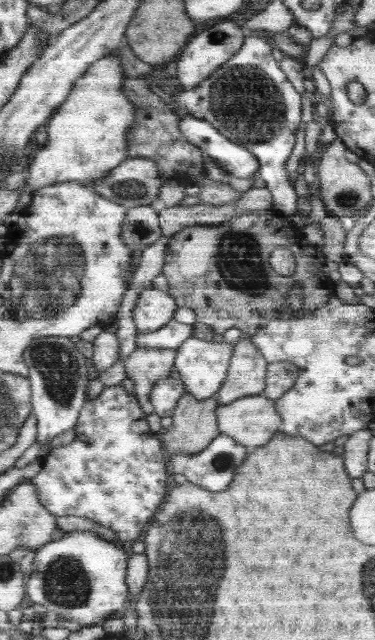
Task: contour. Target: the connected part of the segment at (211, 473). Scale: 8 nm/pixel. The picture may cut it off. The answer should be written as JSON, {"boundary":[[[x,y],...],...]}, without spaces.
{"boundary":[[[219,434],[214,438],[204,450],[197,452],[196,455],[171,454],[170,465],[172,473],[186,476],[187,482],[209,489],[210,492],[220,492],[226,490],[234,480],[237,468],[241,467],[248,458],[250,450],[238,444],[231,436]]]}

